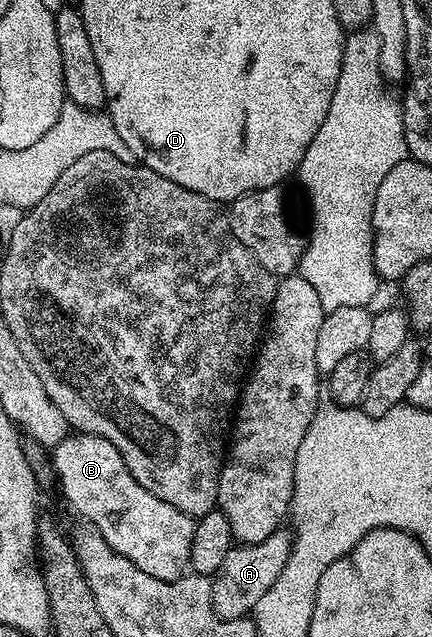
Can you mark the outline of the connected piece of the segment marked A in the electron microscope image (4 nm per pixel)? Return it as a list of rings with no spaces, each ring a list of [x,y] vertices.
[[[280,529],[265,537],[265,541],[232,546],[211,579],[213,609],[222,619],[242,619],[254,612],[257,601],[261,601],[261,597],[273,589],[273,581],[281,577],[281,569],[285,569],[285,561],[289,561],[292,538],[290,530]]]

